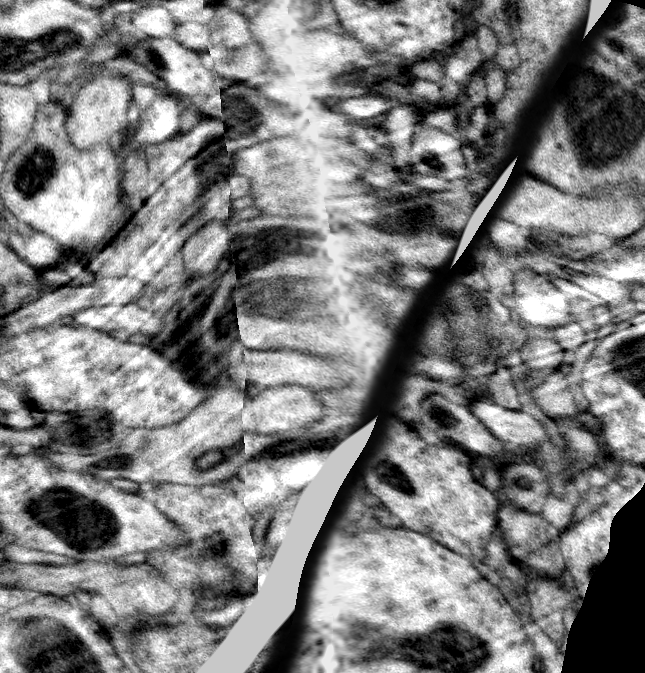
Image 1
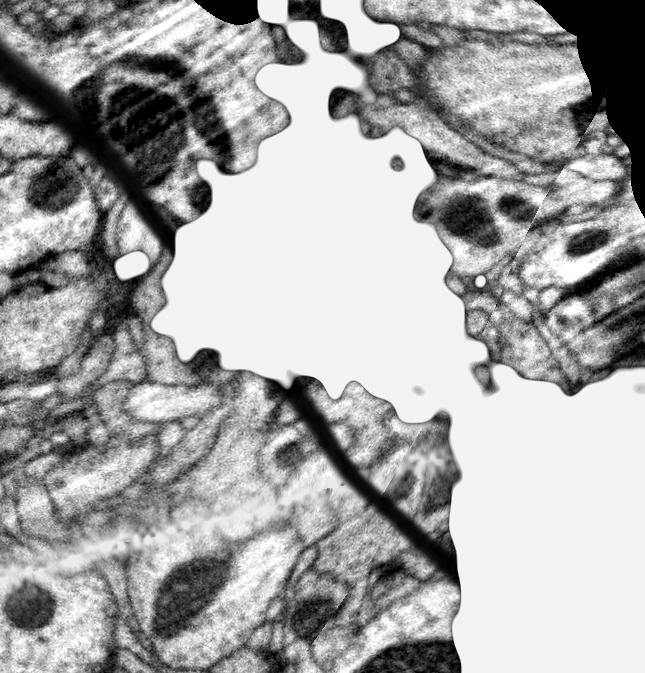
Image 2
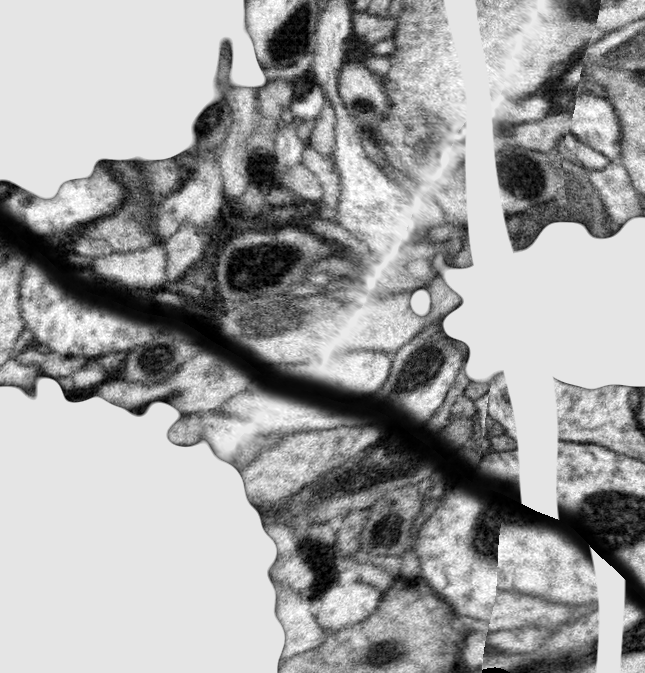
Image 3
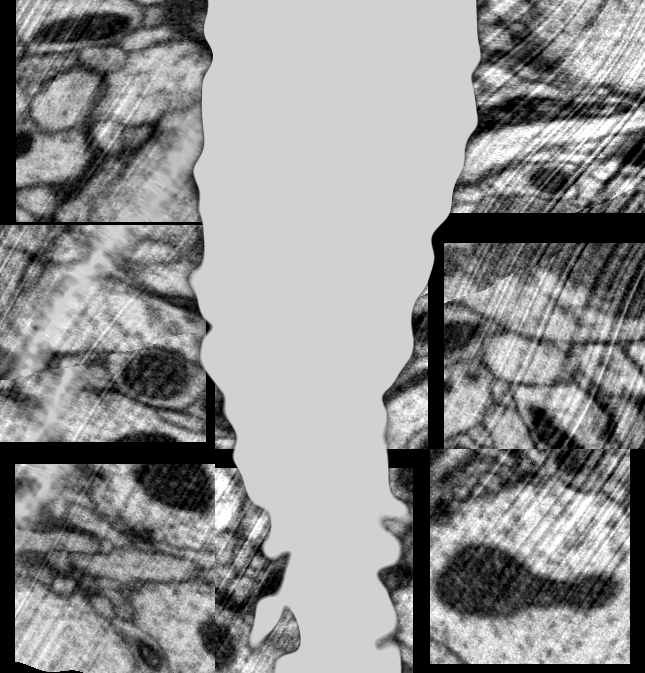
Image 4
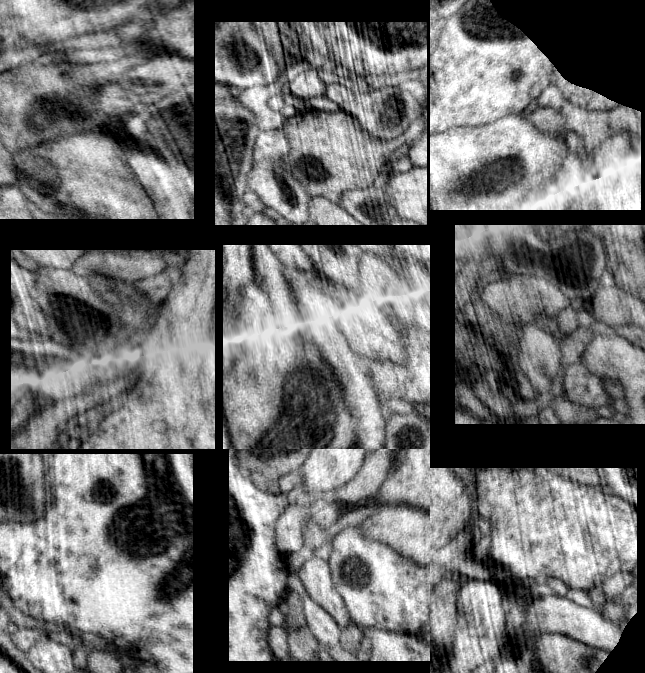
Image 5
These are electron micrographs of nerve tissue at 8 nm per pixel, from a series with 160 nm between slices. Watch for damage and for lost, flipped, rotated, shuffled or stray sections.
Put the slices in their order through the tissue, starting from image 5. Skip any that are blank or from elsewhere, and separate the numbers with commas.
5, 2, 4, 1, 3

